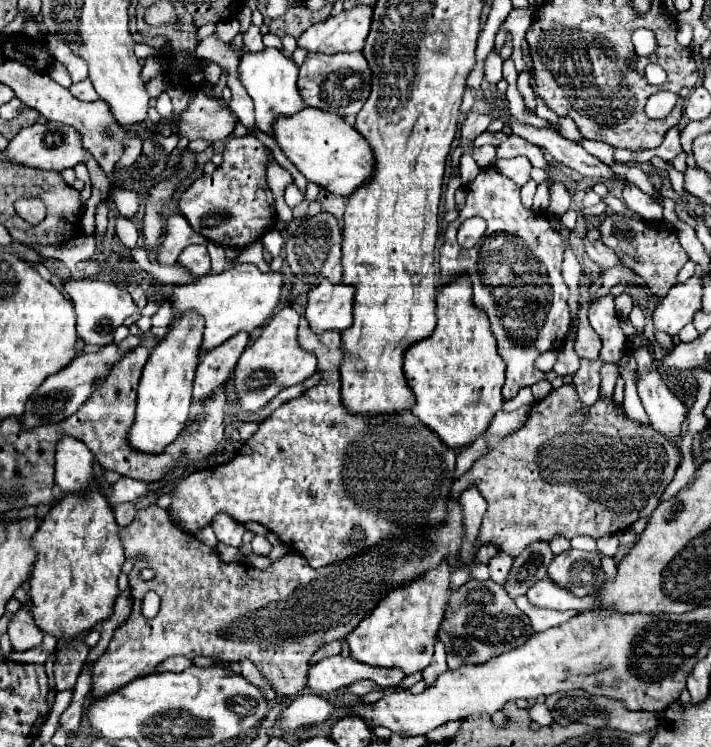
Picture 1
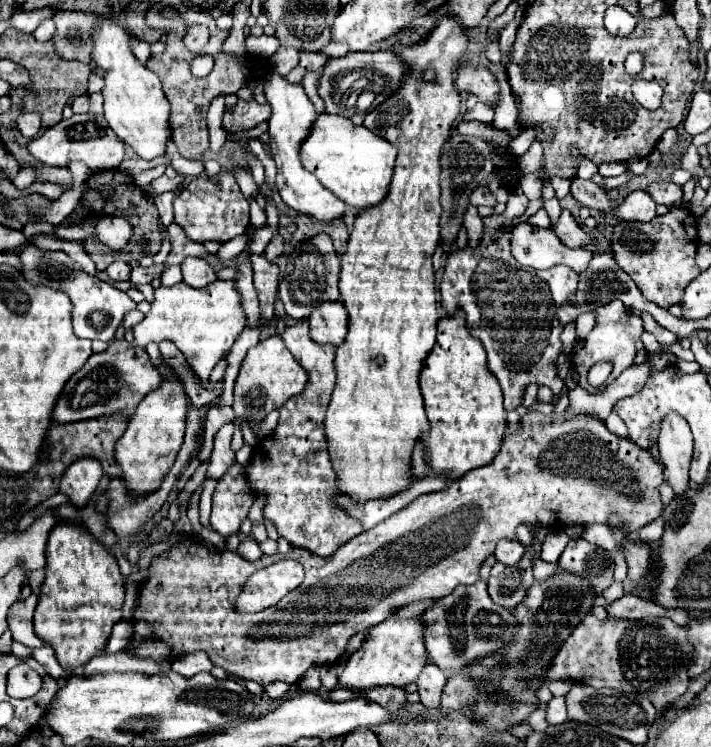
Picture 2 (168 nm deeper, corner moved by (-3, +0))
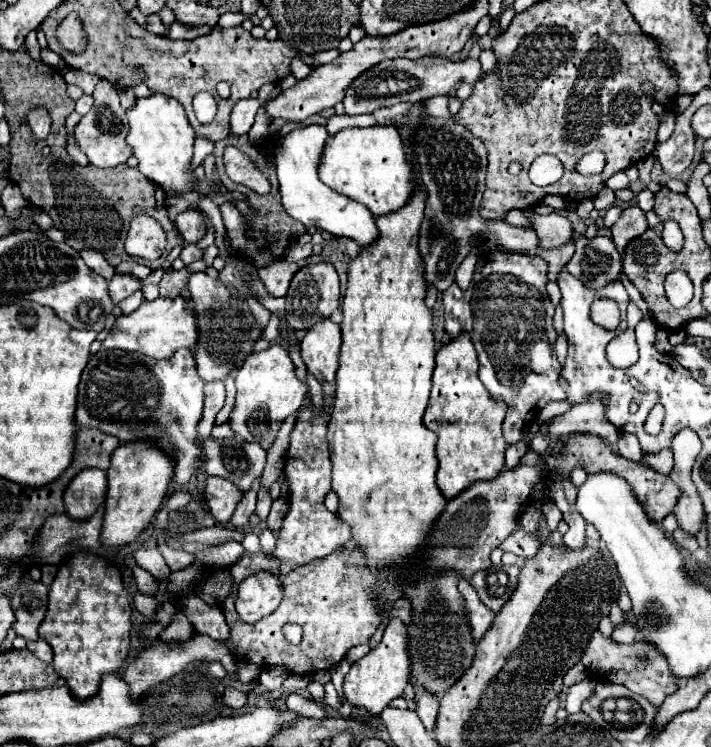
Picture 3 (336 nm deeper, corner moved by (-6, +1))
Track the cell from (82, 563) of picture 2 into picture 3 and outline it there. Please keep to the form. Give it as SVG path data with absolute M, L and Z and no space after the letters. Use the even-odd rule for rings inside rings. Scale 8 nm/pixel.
M76 553L60 565L50 585L48 611L40 625L40 637L50 643L54 651L52 667L76 699L90 699L96 687L100 687L102 675L116 673L128 659L130 613L130 599L116 567L84 553Z

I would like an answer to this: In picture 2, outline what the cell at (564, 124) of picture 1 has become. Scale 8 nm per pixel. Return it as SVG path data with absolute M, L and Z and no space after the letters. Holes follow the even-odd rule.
M613 162L613 164L599 164L599 174L601 176L619 176L623 174L627 168L621 162Z

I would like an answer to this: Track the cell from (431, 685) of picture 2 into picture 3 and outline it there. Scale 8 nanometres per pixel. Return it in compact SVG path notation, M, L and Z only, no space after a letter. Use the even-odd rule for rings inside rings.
M416 687L414 701L416 701L416 713L418 713L418 717L422 719L424 727L428 731L432 731L434 729L434 723L436 723L436 717L438 717L438 703L440 703L438 697L430 695L422 687Z

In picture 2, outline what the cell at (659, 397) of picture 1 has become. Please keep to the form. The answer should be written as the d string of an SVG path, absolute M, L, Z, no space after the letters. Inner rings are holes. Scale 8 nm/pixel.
M669 412L669 416L661 420L657 446L665 466L667 482L675 494L683 494L687 490L687 472L693 456L693 436L687 420L683 416L677 416L677 412Z

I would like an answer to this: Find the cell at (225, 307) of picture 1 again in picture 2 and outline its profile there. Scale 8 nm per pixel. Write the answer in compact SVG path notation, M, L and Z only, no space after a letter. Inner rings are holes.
M215 280L205 288L191 288L185 282L175 286L155 290L155 300L151 304L149 314L143 322L135 324L135 346L145 348L149 342L173 340L175 346L183 352L189 366L201 378L203 384L209 382L209 374L215 364L225 356L225 352L233 346L237 336L245 328L245 312L241 304L241 294L237 290L235 280Z

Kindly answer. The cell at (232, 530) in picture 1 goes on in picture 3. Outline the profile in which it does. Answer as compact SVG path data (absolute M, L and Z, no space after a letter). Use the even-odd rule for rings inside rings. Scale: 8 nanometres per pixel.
M206 477L206 485L202 489L206 505L210 513L216 517L218 523L228 523L238 501L242 499L242 493L234 483L222 477Z

